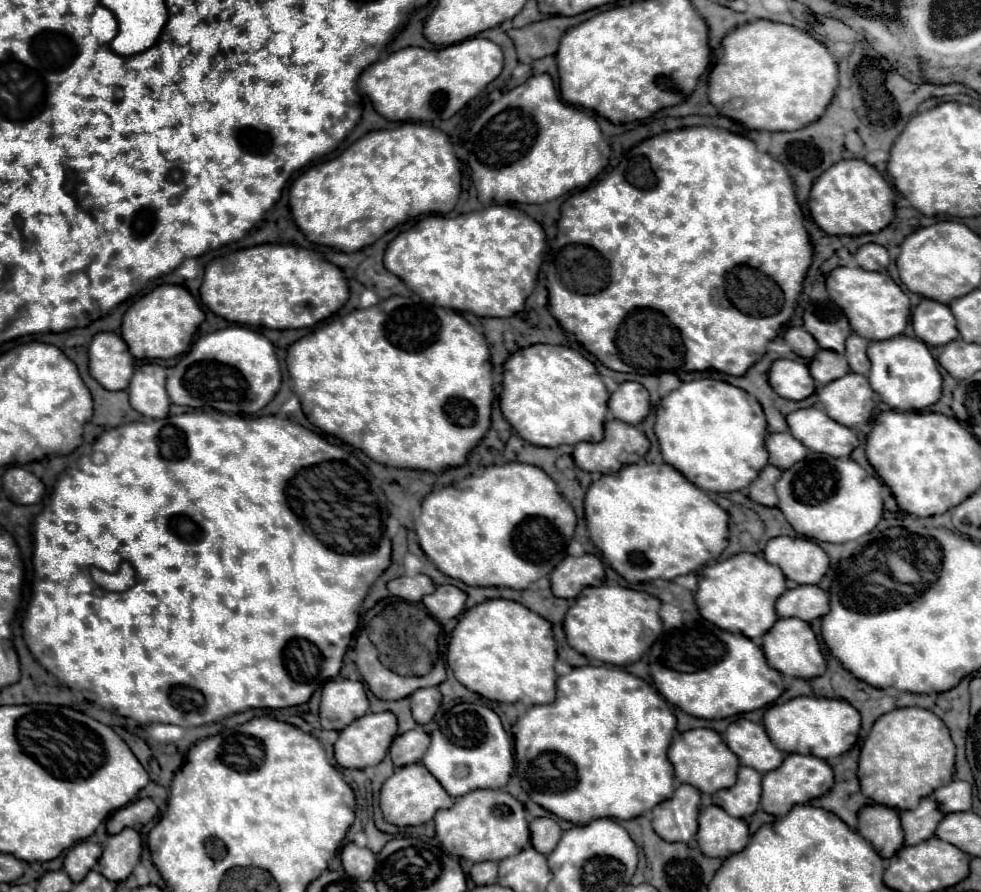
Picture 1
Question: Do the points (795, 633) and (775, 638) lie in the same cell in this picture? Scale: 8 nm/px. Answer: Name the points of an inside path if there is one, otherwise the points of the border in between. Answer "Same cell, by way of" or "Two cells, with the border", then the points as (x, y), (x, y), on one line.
Same cell, by way of (786, 638)

